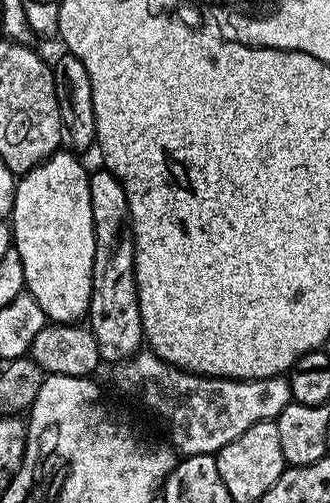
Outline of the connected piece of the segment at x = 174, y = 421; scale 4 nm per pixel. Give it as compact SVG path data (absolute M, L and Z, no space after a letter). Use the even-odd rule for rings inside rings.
M139 350L122 363L113 365L112 372L115 386L120 391L135 396L166 427L166 432L170 435L170 447L183 457L217 454L224 446L228 446L228 442L240 438L240 434L244 434L248 426L256 426L256 422L261 420L277 421L284 406L292 403L290 381L285 375L263 380L225 380L219 376L197 376L194 372L186 372L164 362L149 350Z

